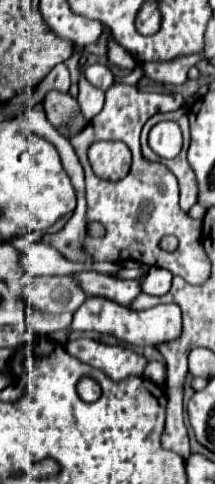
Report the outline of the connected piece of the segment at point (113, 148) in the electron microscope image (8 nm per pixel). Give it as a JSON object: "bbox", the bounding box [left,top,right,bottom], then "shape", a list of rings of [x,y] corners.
{"bbox":[89,141,131,181],"shape":[[[99,141],[89,149],[89,161],[101,179],[119,181],[131,167],[131,151],[121,141]]]}

